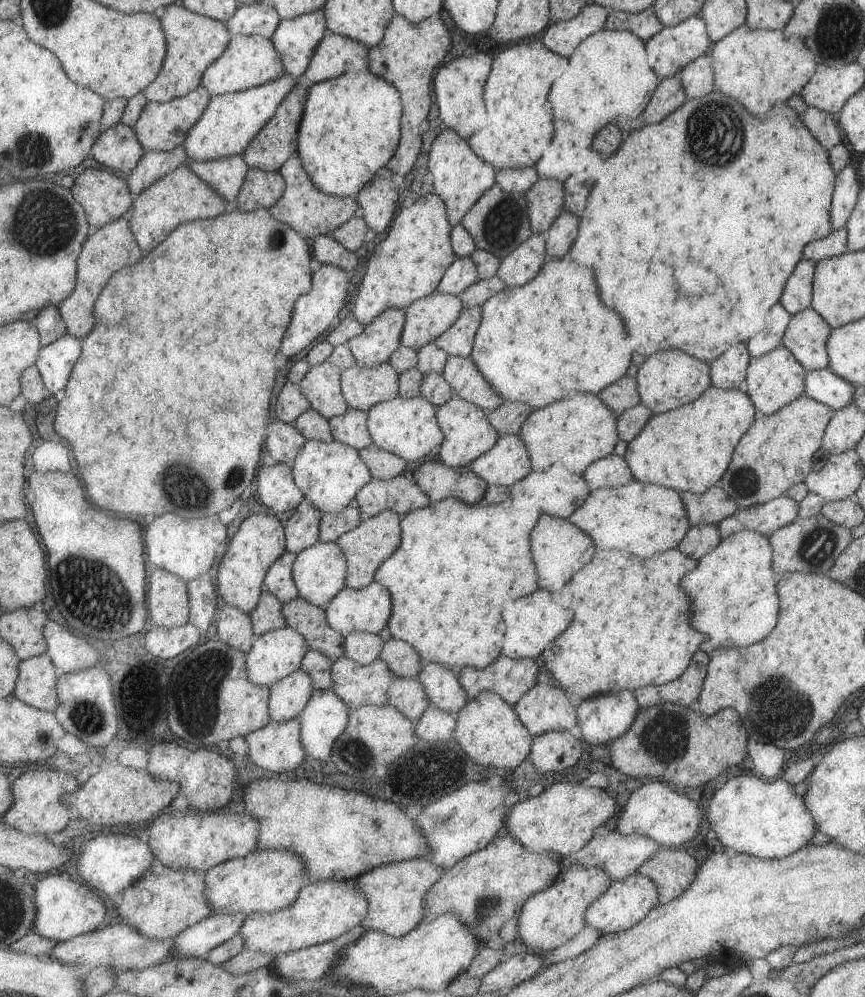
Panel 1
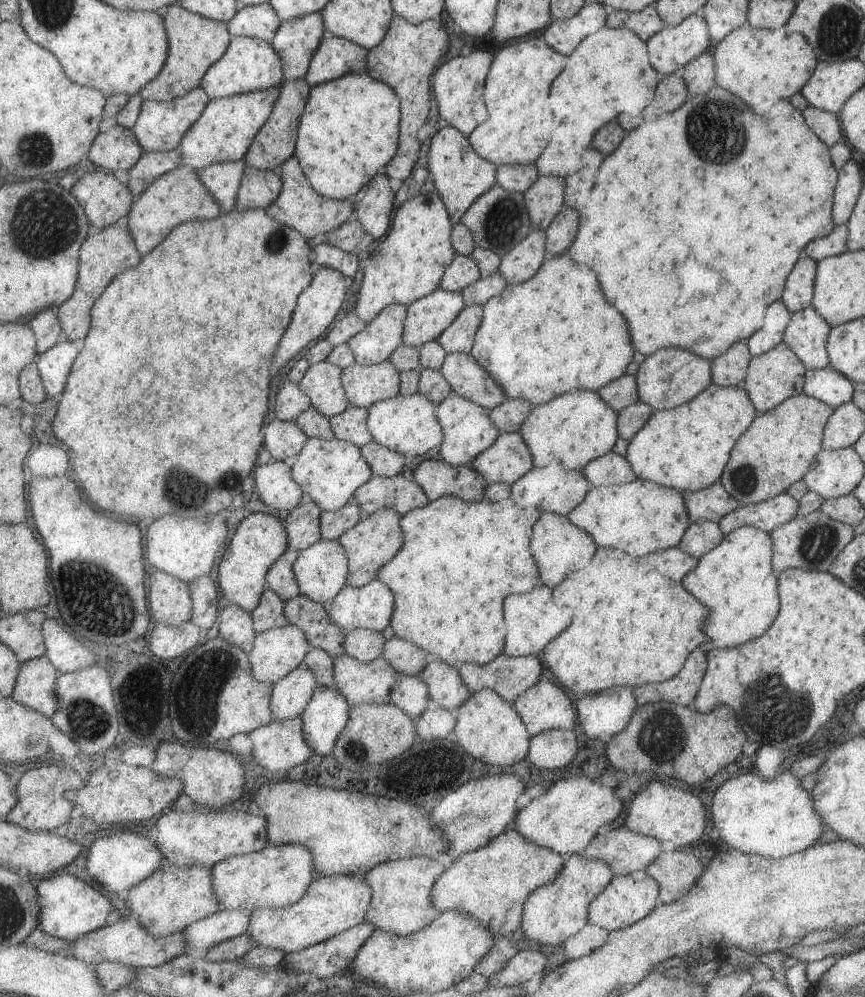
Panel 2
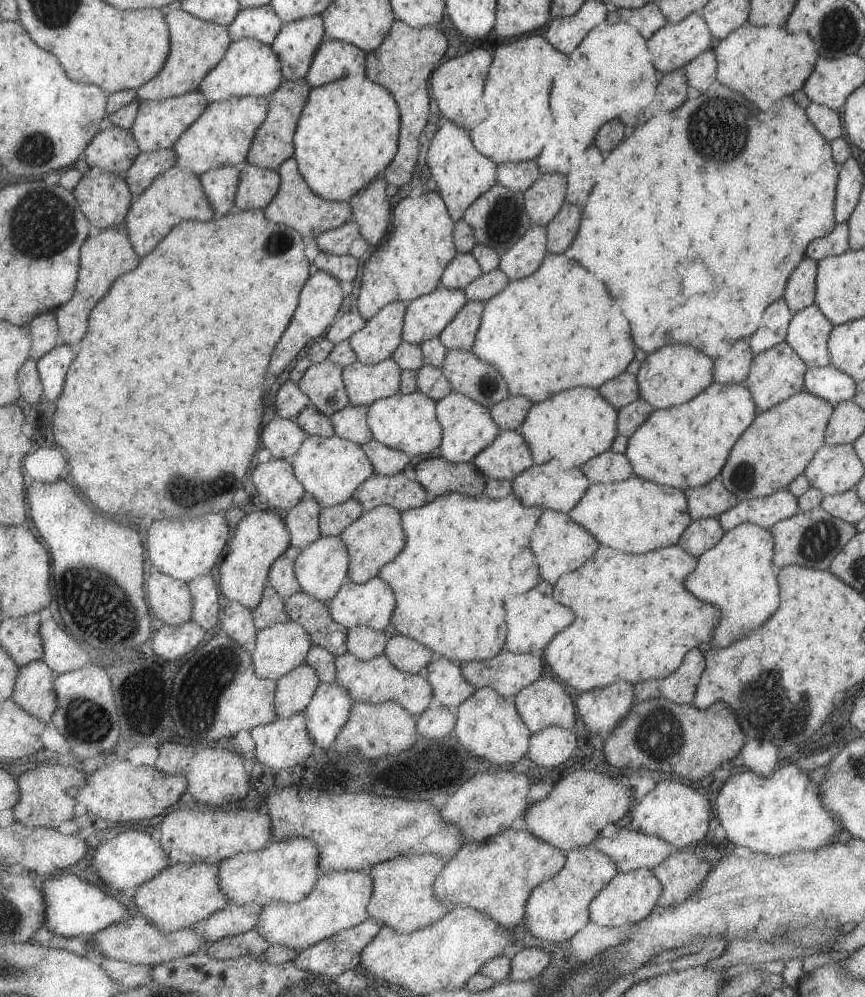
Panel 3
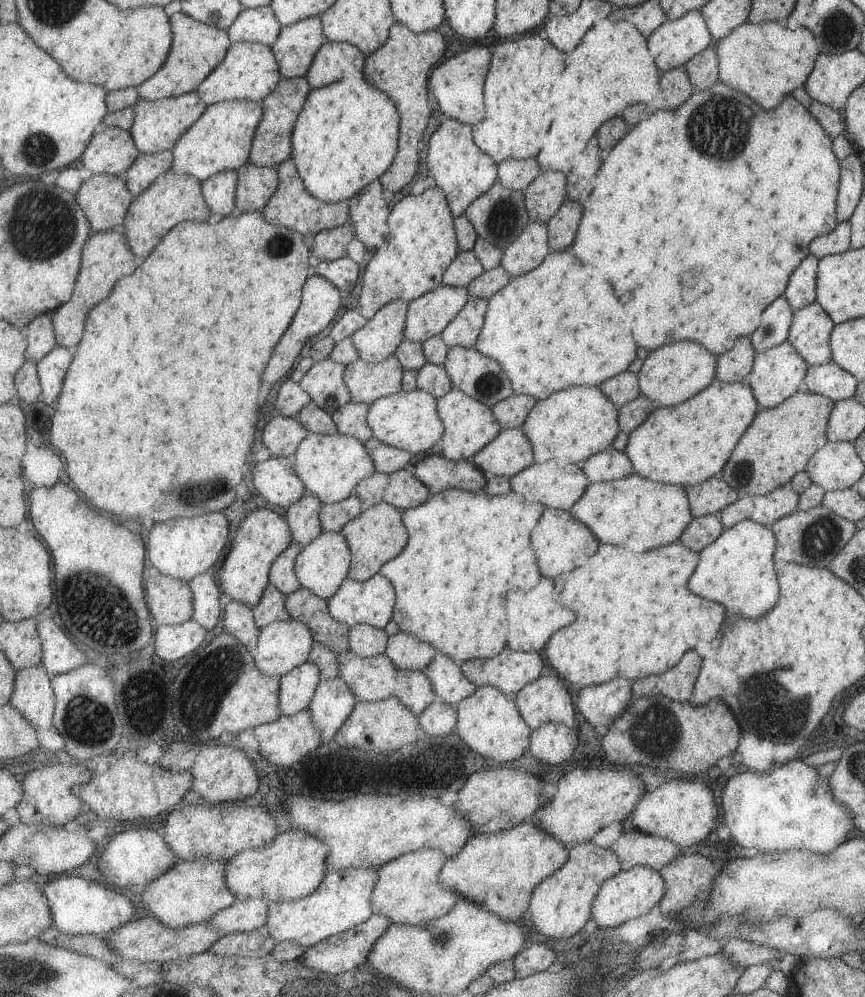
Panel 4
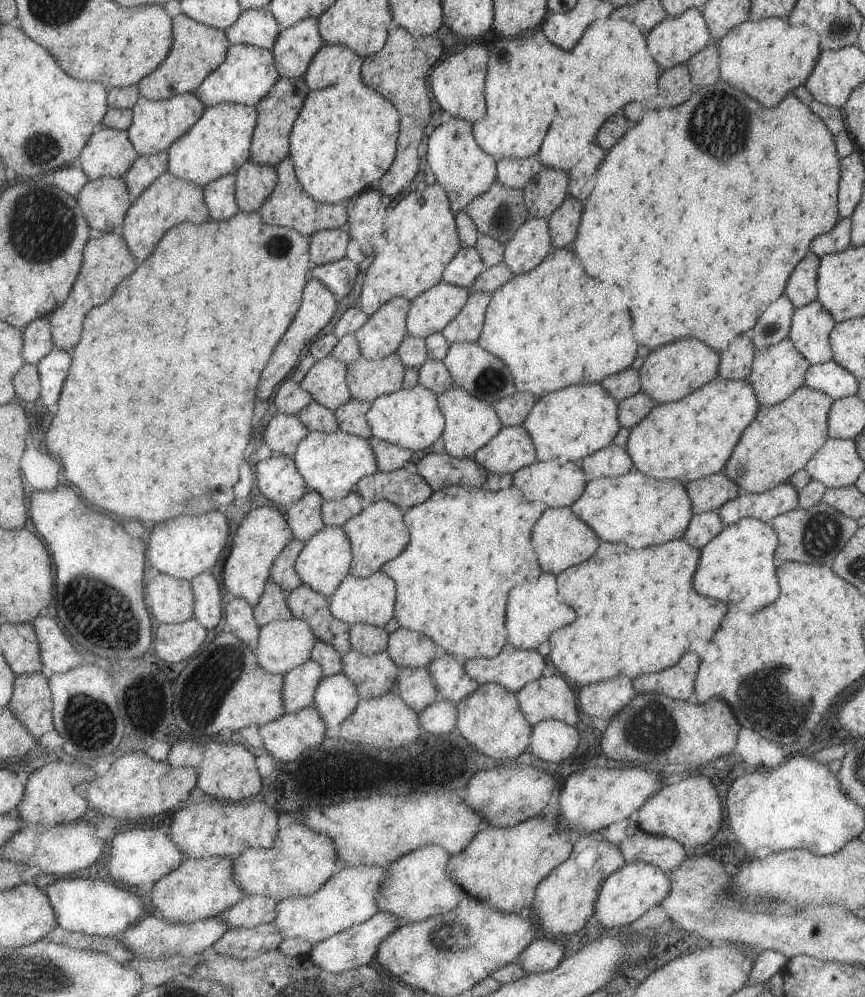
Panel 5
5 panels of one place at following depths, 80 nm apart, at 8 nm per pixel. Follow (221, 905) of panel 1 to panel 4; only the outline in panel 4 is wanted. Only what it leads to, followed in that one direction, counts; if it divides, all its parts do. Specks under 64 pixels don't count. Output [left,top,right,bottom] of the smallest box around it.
[226,830,327,903]

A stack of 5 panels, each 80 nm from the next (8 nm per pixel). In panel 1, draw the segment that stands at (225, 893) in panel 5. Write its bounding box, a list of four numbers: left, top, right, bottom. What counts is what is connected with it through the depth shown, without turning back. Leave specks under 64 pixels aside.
[114,859,215,941]

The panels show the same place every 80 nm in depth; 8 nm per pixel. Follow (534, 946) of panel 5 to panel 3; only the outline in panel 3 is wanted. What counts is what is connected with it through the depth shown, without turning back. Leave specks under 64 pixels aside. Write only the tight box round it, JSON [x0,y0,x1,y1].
[508,947,551,981]

